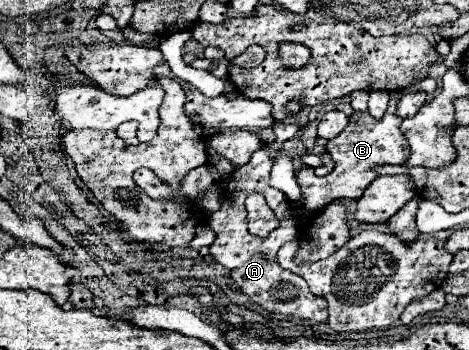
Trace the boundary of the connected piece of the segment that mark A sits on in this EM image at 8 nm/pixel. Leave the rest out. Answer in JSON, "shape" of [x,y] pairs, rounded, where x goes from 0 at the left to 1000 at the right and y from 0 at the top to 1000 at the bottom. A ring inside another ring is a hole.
{"shape":[[[582,349],[582,371],[586,371],[586,400],[578,409],[578,417],[569,429],[552,429],[535,446],[535,457],[514,474],[510,486],[501,486],[497,497],[497,514],[488,526],[488,543],[475,566],[475,583],[463,606],[454,606],[446,617],[446,646],[458,657],[463,669],[463,686],[458,697],[450,703],[450,731],[458,749],[467,749],[471,760],[480,760],[488,777],[493,777],[493,794],[497,806],[505,811],[505,823],[531,846],[544,869],[552,869],[561,886],[569,891],[595,891],[595,897],[620,897],[620,903],[633,903],[633,909],[650,909],[650,914],[663,914],[663,920],[693,920],[697,914],[697,863],[680,846],[672,846],[659,823],[655,823],[655,806],[616,777],[616,771],[603,771],[595,760],[595,749],[586,749],[586,726],[591,714],[608,697],[608,691],[620,691],[620,686],[633,686],[633,646],[629,646],[629,629],[616,617],[620,606],[620,583],[616,571],[603,560],[603,549],[586,543],[574,531],[574,491],[582,474],[582,434],[595,420],[603,417],[603,409],[618,400],[629,389],[633,377],[633,360],[625,349]],[[535,549],[552,549],[569,566],[569,583],[574,594],[591,611],[595,623],[595,651],[586,651],[574,674],[565,680],[552,680],[552,674],[531,674],[531,657],[527,657],[527,606],[522,606],[522,560],[535,554]]]}

